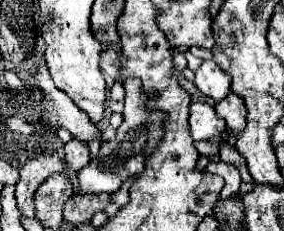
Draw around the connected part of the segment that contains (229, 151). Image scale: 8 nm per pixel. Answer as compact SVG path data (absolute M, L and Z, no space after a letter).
M225 140L221 142L221 152L219 152L219 158L221 158L223 162L227 162L227 164L233 164L233 166L239 170L239 174L241 174L243 182L253 182L253 180L251 180L251 176L249 176L249 172L247 172L245 158L241 158L241 154L239 154L233 146L229 146Z

